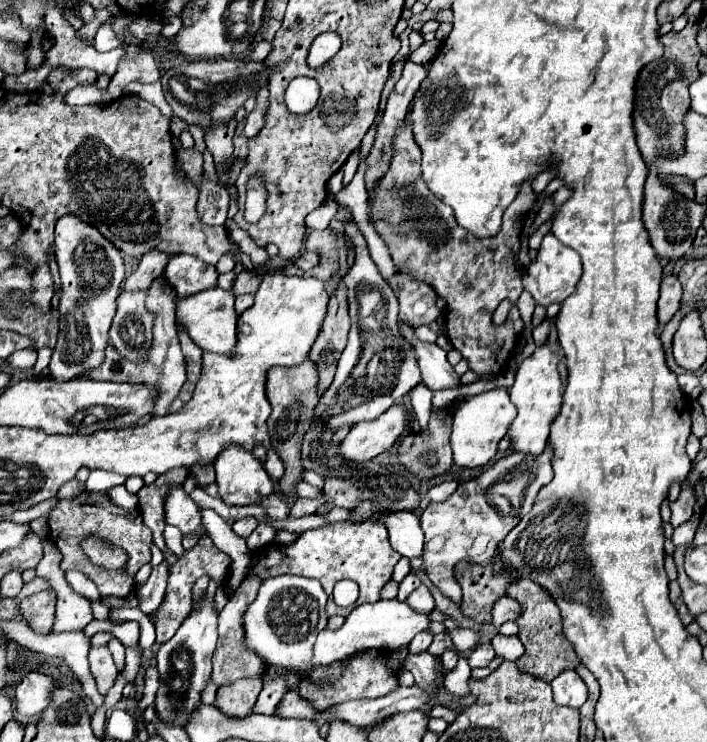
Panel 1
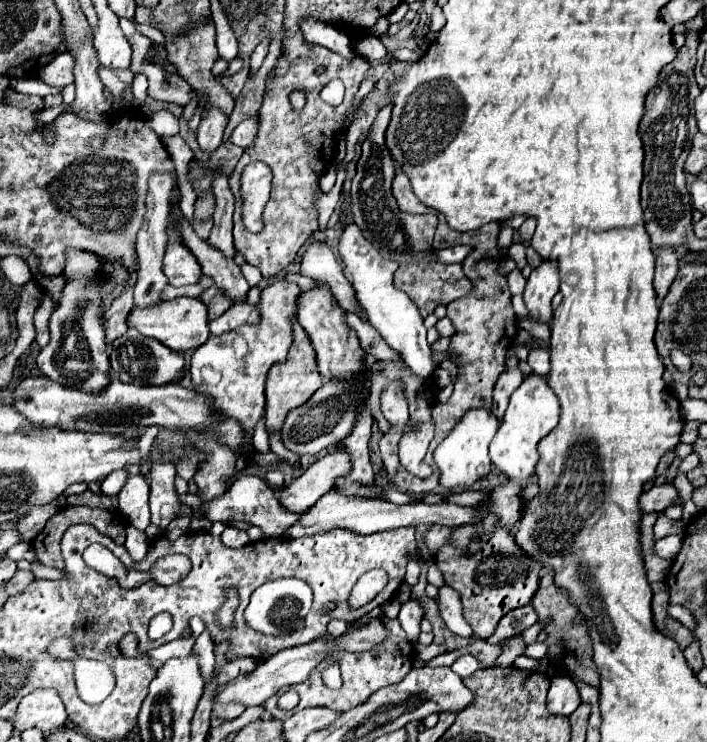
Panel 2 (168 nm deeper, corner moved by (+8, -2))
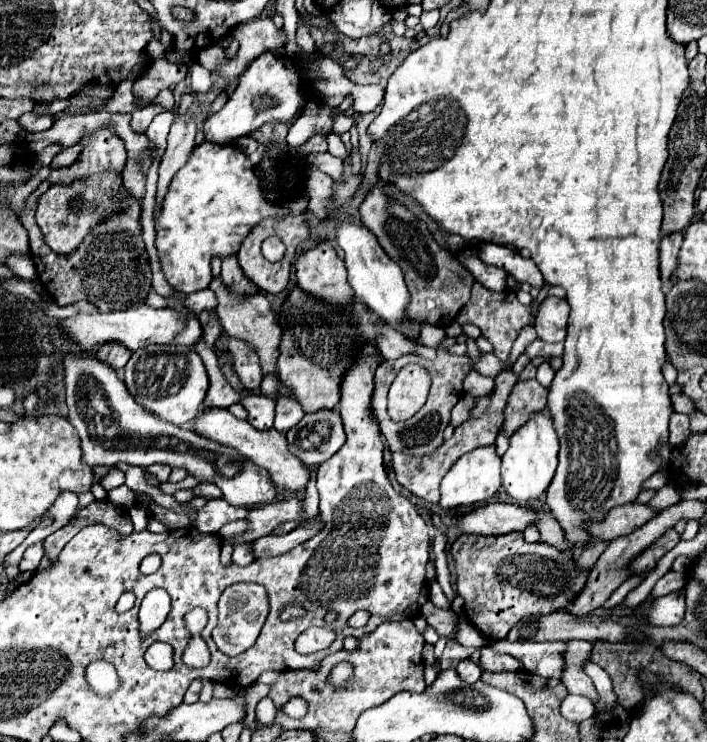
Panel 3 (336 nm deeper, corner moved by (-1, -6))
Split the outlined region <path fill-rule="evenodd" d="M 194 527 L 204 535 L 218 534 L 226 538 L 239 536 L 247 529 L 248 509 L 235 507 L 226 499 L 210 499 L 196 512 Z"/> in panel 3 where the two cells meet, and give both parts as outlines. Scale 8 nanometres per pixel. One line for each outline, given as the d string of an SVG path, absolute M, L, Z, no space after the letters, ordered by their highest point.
M210 499L196 512L194 527L204 535L218 534L226 524L243 520L248 516L248 509L235 507L226 499Z
M247 519L236 520L235 522L230 522L221 528L218 535L224 541L226 538L232 538L233 536L239 536L239 534L243 534L247 529Z

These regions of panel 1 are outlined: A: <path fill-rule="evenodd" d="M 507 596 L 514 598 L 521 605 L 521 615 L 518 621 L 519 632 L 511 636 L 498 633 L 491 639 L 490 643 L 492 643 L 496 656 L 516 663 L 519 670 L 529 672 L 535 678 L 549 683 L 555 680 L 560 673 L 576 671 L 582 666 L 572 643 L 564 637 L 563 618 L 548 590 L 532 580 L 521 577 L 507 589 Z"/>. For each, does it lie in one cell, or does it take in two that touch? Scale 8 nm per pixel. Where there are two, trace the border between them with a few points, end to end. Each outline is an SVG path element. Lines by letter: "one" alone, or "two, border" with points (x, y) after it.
A: two, border (517, 635), (525, 650), (514, 662)

